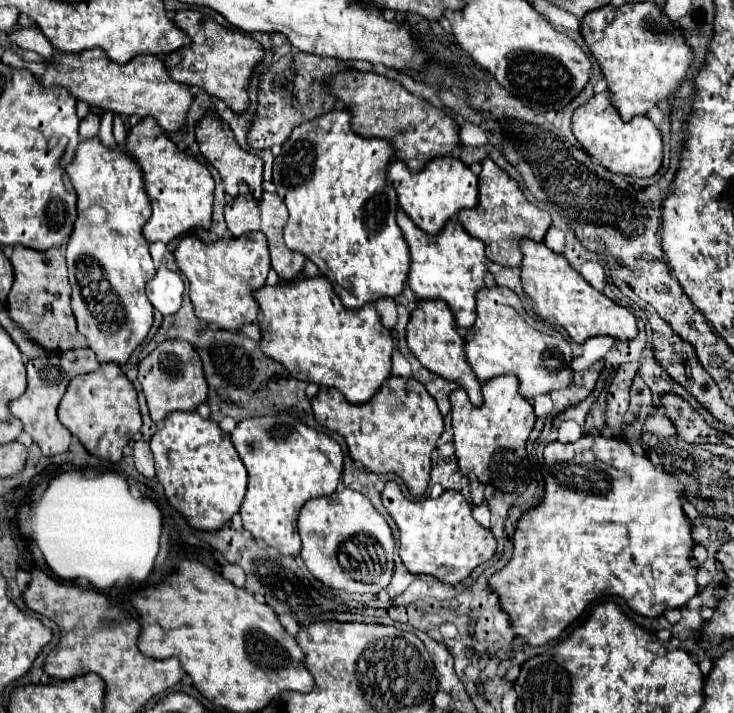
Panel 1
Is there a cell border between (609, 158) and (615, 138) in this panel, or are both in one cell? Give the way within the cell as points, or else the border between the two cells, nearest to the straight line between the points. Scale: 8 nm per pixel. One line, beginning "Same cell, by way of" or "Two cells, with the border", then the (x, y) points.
Same cell, by way of (612, 148)

